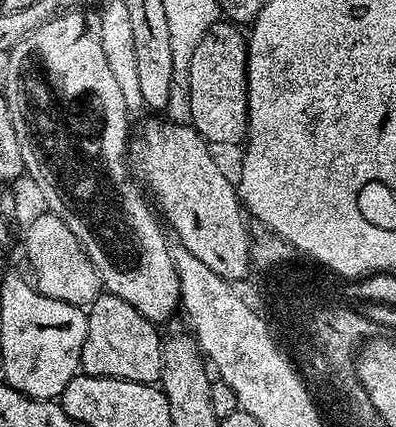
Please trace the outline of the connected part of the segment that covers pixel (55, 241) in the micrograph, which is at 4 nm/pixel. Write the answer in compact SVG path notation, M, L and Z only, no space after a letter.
M43 210L27 228L23 236L23 248L27 251L27 264L35 275L33 285L45 298L53 298L80 306L89 306L101 294L99 275L93 262L85 254L81 242L52 212Z

